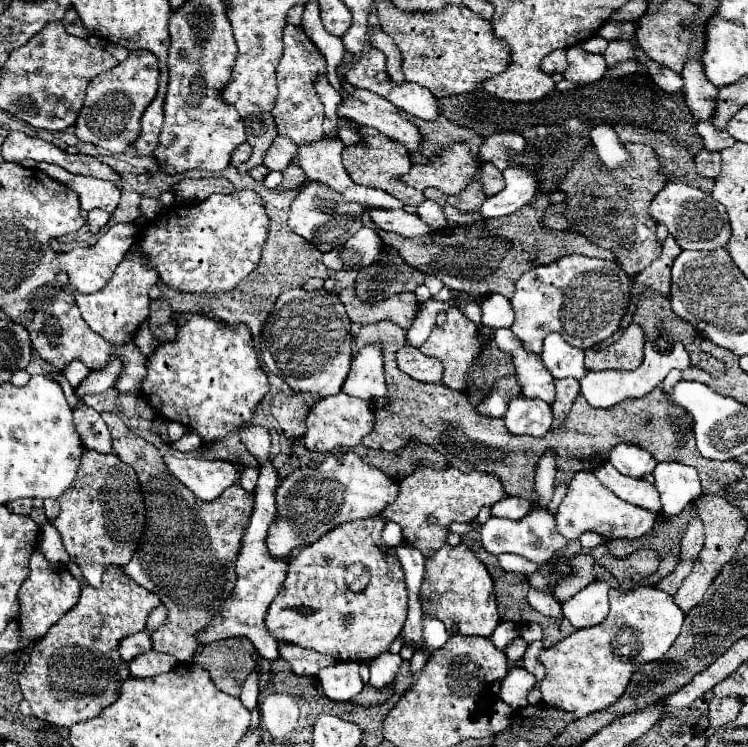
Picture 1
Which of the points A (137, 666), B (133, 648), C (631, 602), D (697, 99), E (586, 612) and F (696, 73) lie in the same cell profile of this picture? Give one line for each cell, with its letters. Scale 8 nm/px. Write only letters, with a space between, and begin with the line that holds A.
A
B
C
D F
E

